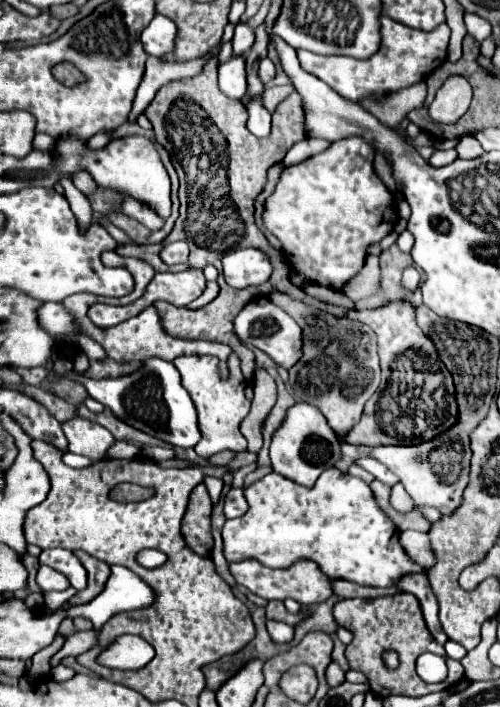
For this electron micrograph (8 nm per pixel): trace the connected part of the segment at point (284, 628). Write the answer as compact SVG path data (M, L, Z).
M268 620L266 628L268 628L268 634L270 634L274 644L288 644L294 638L294 626L290 626L286 622Z

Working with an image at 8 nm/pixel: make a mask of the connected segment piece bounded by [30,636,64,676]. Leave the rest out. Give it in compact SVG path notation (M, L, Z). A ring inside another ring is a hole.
M56 636L56 640L48 646L48 648L44 648L44 650L40 650L34 658L32 658L32 666L30 666L30 674L32 676L42 676L42 674L48 674L48 668L50 668L50 658L62 648L62 644L64 644L64 640L62 640L62 636Z

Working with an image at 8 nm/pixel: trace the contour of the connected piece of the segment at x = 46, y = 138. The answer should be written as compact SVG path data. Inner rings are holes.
M38 132L36 138L34 138L34 150L46 150L46 152L50 152L52 148L54 148L54 138L50 134Z

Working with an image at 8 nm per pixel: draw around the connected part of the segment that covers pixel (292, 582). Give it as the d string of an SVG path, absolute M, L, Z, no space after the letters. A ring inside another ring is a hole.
M248 558L248 560L242 560L242 562L230 562L230 572L240 586L248 588L252 594L262 596L264 600L294 598L302 606L310 606L314 602L324 602L326 598L332 596L330 578L324 578L324 574L318 570L318 566L310 560L300 560L294 566L290 566L288 570L274 570L274 568L268 568L268 566L260 564L254 558Z

